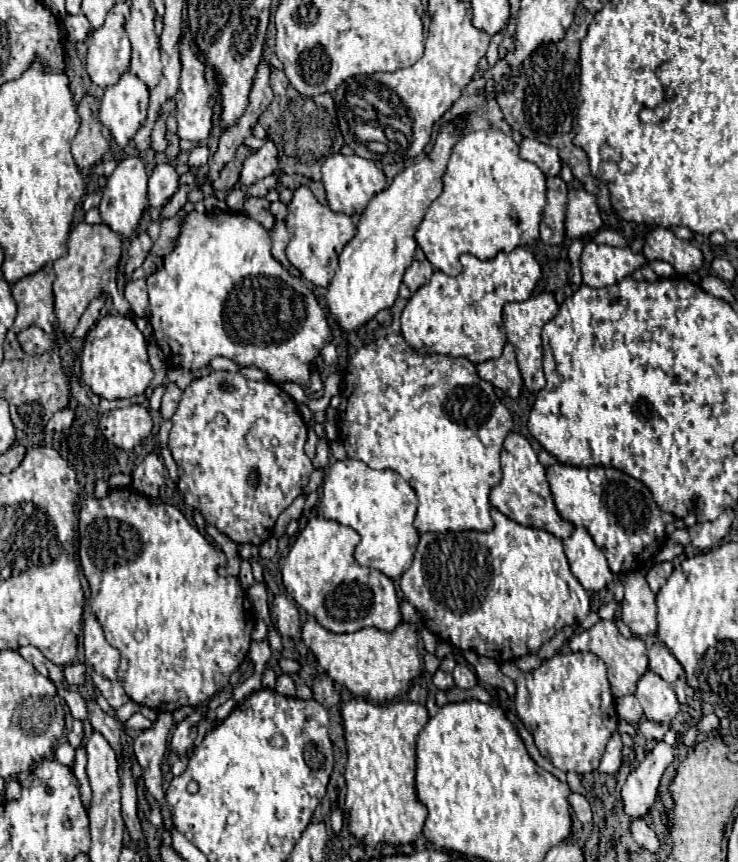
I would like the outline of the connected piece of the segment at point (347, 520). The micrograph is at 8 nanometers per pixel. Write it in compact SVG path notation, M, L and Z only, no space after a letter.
M353 458L333 462L323 478L319 506L325 520L345 524L361 536L355 548L355 560L361 566L375 568L393 580L407 570L407 564L411 566L419 544L419 532L413 528L417 500L413 488L395 470L373 470Z

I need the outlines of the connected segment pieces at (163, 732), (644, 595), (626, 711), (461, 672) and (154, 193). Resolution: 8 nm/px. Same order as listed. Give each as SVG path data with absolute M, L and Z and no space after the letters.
M161 712L157 722L149 728L139 732L133 738L133 754L137 762L143 768L143 780L147 790L153 794L153 798L159 802L165 826L171 830L171 816L169 808L165 804L165 792L163 792L163 758L167 754L167 736L173 728L173 718L169 712Z
M631 572L625 578L625 598L621 602L621 620L635 636L657 632L655 594L649 588L643 572Z
M623 696L623 698L617 698L615 700L615 706L617 706L617 714L619 718L631 722L631 724L637 724L639 718L643 716L643 710L641 710L641 704L635 696Z
M457 664L453 670L453 680L457 688L473 688L477 684L475 672L467 664Z
M157 164L153 174L149 176L149 204L155 210L161 210L169 198L177 192L179 188L179 174L171 164Z

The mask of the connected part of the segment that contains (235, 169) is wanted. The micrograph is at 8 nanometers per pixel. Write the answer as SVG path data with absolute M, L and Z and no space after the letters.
M241 145L238 147L237 152L238 154L235 156L235 160L229 162L229 164L223 168L223 172L219 174L219 178L213 180L211 183L213 190L225 190L225 192L227 192L227 190L233 189L239 182L242 160L247 156L247 152L249 152L250 155L253 150L245 145Z

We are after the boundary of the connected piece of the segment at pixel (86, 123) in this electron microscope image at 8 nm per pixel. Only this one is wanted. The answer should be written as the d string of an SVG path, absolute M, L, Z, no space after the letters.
M87 94L79 106L77 112L81 116L81 128L71 142L71 152L81 170L91 168L95 162L103 158L103 154L111 146L111 134L107 128L99 122L99 102L91 94Z

